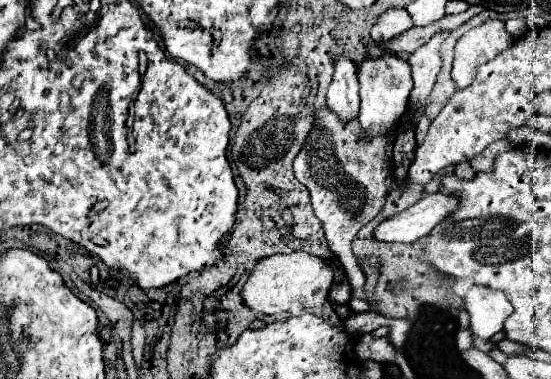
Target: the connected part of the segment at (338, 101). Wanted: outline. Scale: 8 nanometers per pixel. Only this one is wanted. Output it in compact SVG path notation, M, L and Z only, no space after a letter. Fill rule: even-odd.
M336 55L332 61L334 61L334 73L332 73L332 83L328 85L328 93L326 93L328 107L342 121L350 121L360 111L356 65L344 55Z

